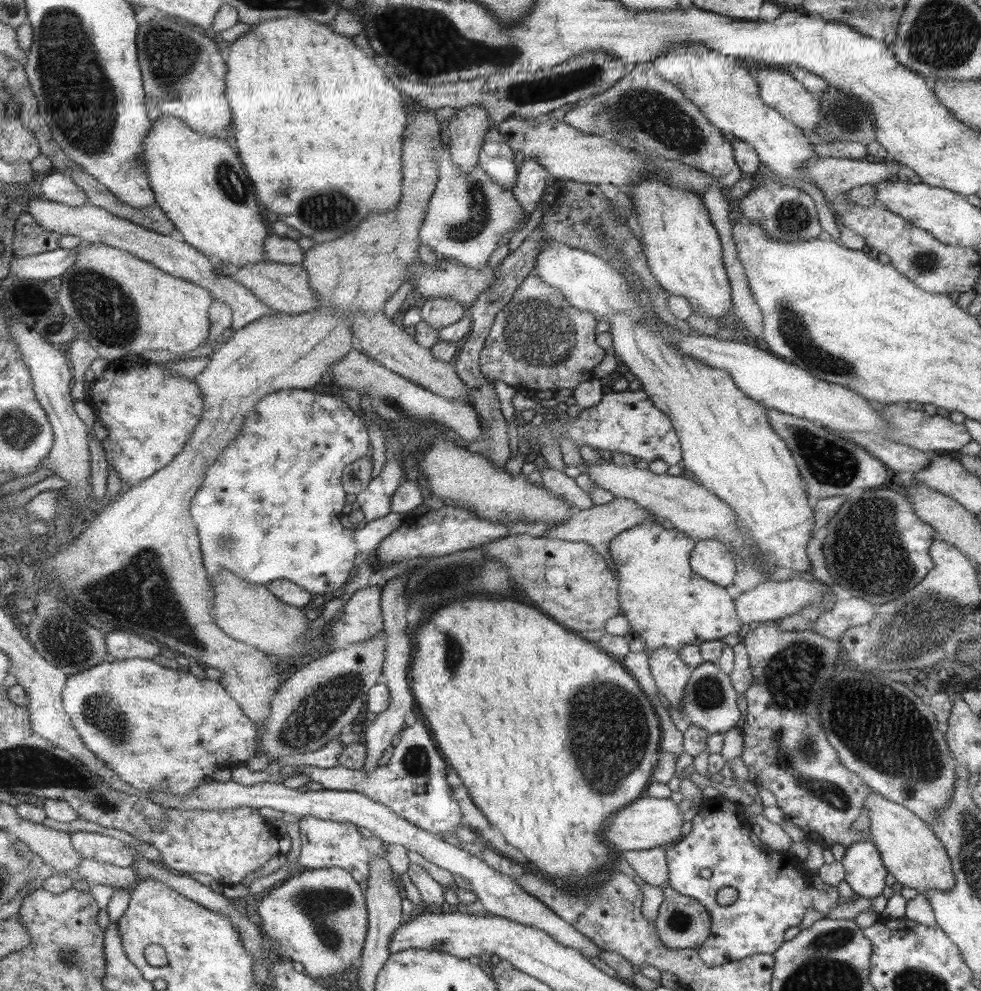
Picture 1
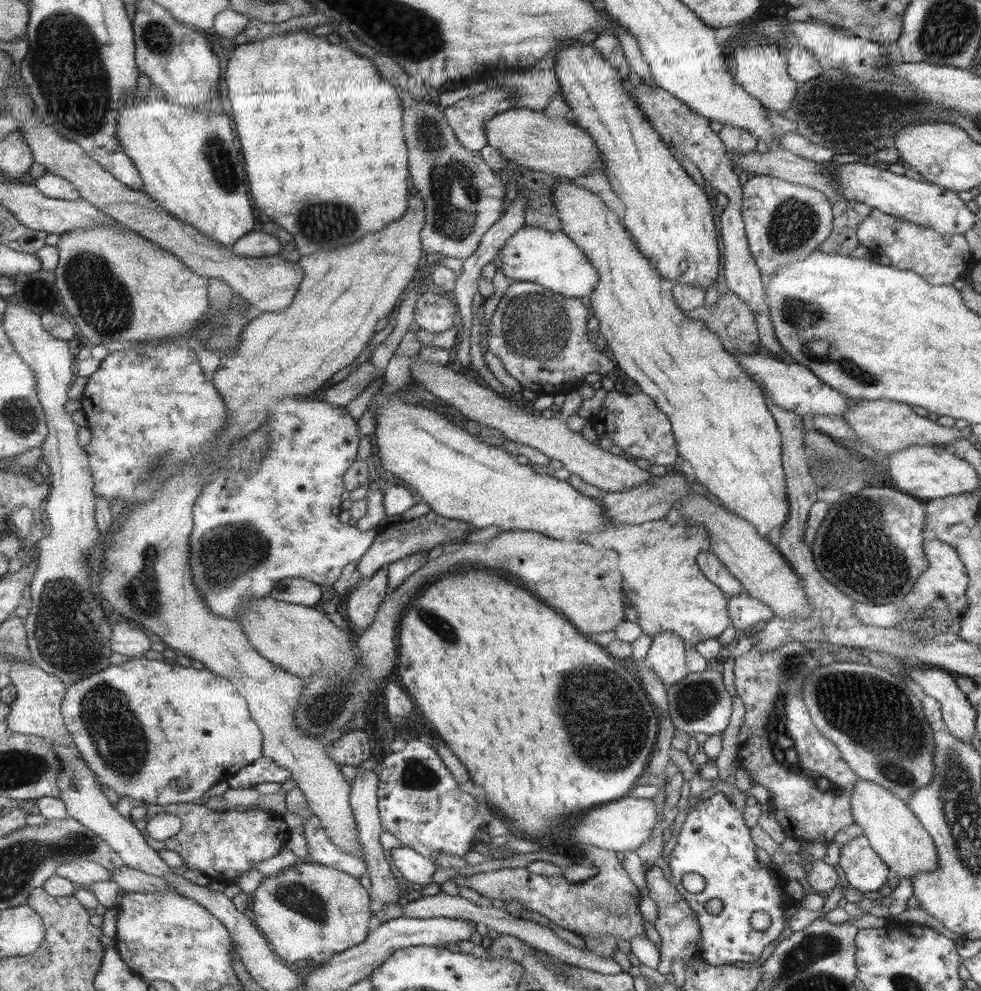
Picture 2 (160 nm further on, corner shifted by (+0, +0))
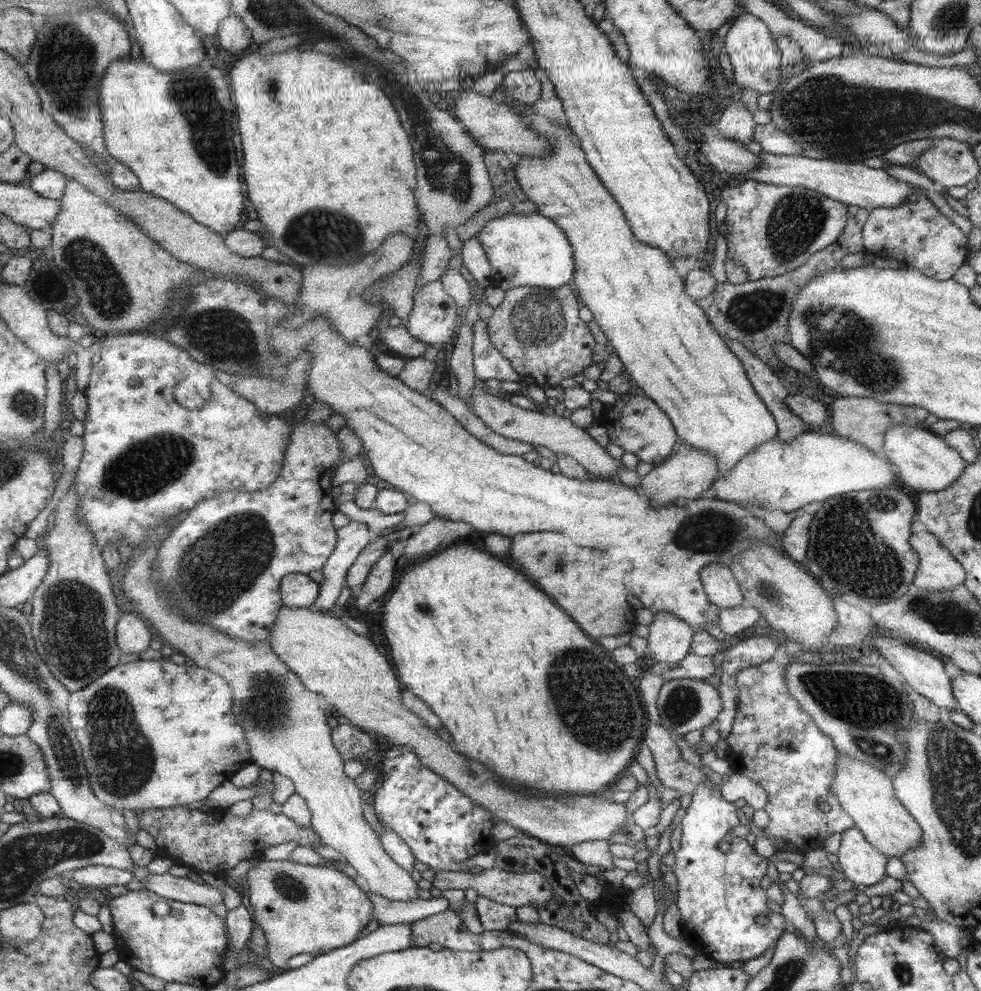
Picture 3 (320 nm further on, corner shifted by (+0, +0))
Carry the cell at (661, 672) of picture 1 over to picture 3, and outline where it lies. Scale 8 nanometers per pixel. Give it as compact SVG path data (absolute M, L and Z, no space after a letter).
M657 612L648 625L648 652L663 672L671 670L679 666L679 662L690 652L694 634L691 627L683 620L675 618L675 615Z

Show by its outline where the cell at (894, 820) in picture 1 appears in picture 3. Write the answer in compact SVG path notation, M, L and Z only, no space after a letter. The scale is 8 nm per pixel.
M837 754L835 762L834 780L831 781L829 791L854 819L854 826L861 831L866 841L880 853L899 858L907 849L916 847L920 843L922 829L898 801L891 778L882 770L849 755Z

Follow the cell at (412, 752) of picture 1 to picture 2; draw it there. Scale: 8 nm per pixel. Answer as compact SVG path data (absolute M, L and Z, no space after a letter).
M413 738L406 742L405 748L400 752L389 752L382 758L376 799L382 830L393 834L403 846L414 850L423 858L433 863L436 854L464 856L469 852L471 834L475 832L476 802L468 793L459 791L453 776L443 766L439 756L429 748L429 744Z

